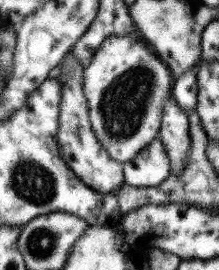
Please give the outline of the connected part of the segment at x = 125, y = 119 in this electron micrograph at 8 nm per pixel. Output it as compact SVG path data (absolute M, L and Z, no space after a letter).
M110 35L100 44L91 57L90 63L83 70L82 89L88 100L88 116L90 116L92 130L96 132L100 144L108 150L113 160L128 162L154 139L158 139L162 111L166 101L171 97L173 83L174 78L169 67L145 39Z

